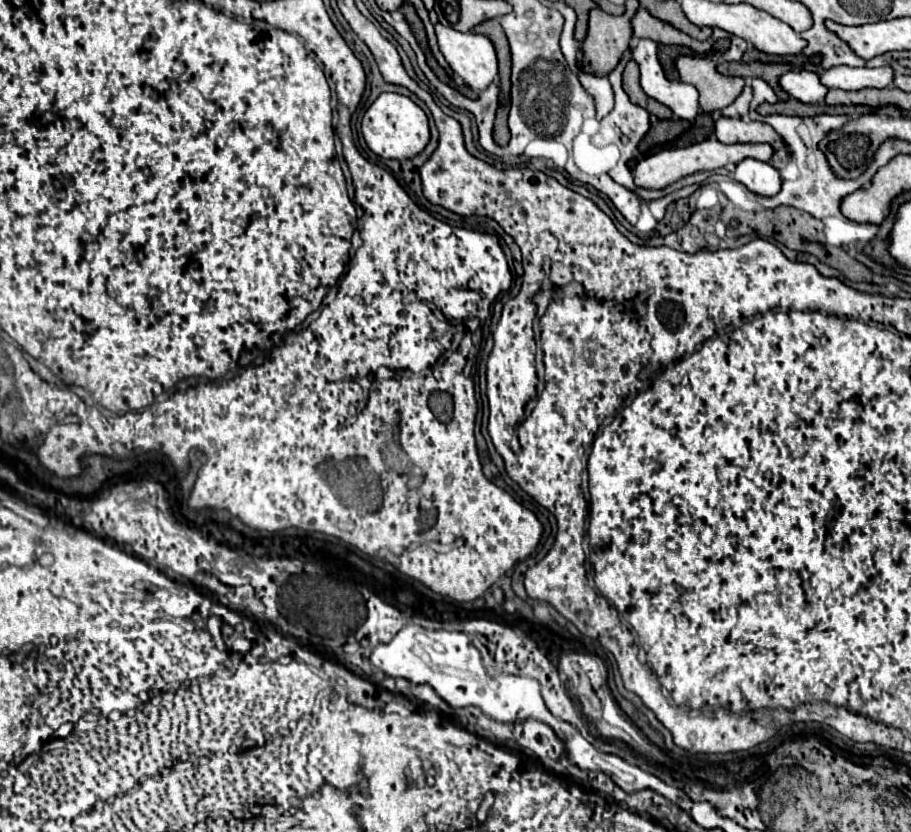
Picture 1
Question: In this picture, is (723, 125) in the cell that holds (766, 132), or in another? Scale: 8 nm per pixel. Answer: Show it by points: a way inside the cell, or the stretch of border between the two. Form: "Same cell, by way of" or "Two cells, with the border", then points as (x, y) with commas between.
Same cell, by way of (744, 128)

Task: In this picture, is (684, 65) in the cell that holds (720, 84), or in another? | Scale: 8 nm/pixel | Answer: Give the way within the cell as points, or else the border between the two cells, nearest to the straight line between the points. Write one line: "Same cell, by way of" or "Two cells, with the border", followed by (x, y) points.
Same cell, by way of (702, 74)

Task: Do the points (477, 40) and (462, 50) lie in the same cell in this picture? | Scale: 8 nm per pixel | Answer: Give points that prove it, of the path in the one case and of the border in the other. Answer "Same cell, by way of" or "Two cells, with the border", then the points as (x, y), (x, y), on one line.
Same cell, by way of (472, 52)

